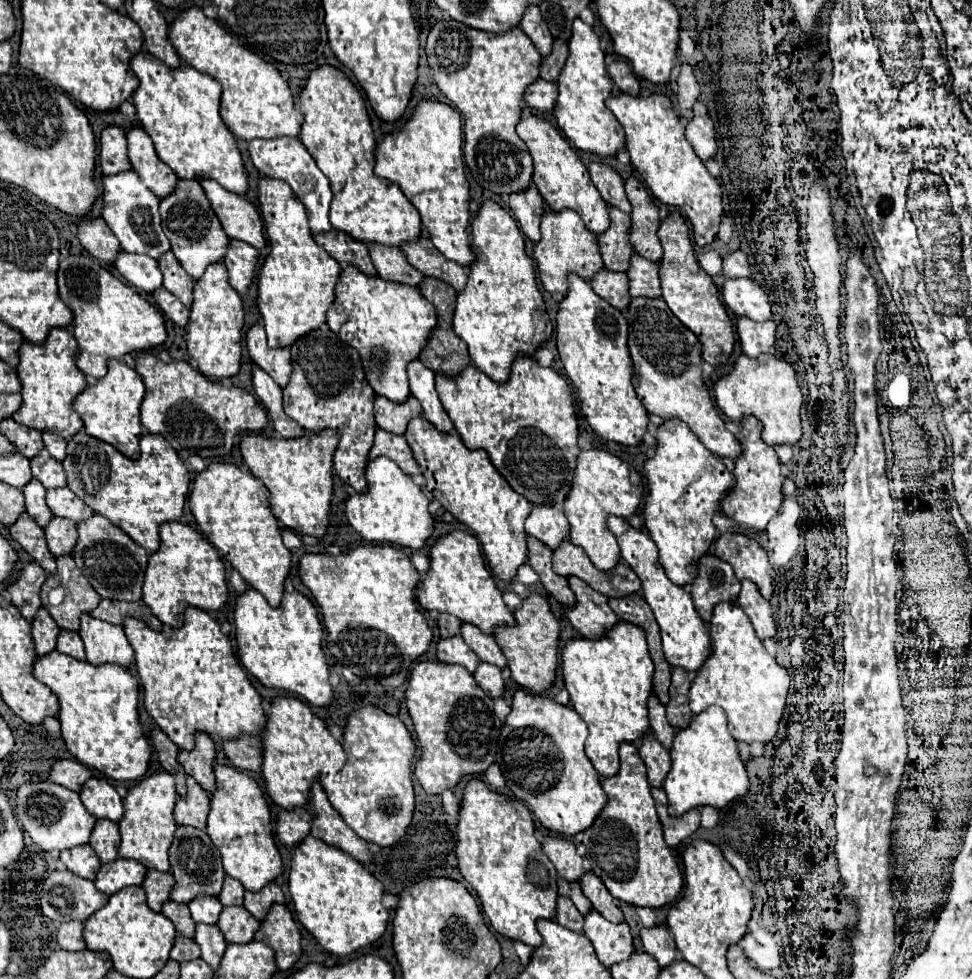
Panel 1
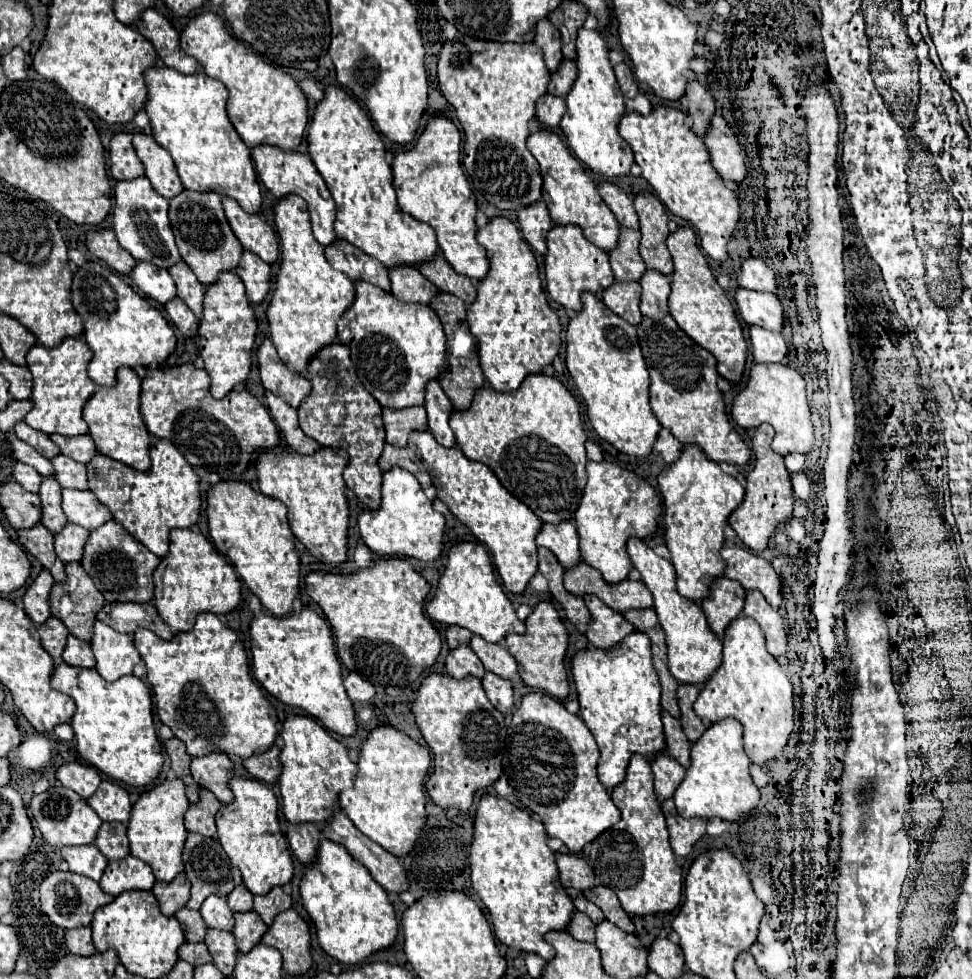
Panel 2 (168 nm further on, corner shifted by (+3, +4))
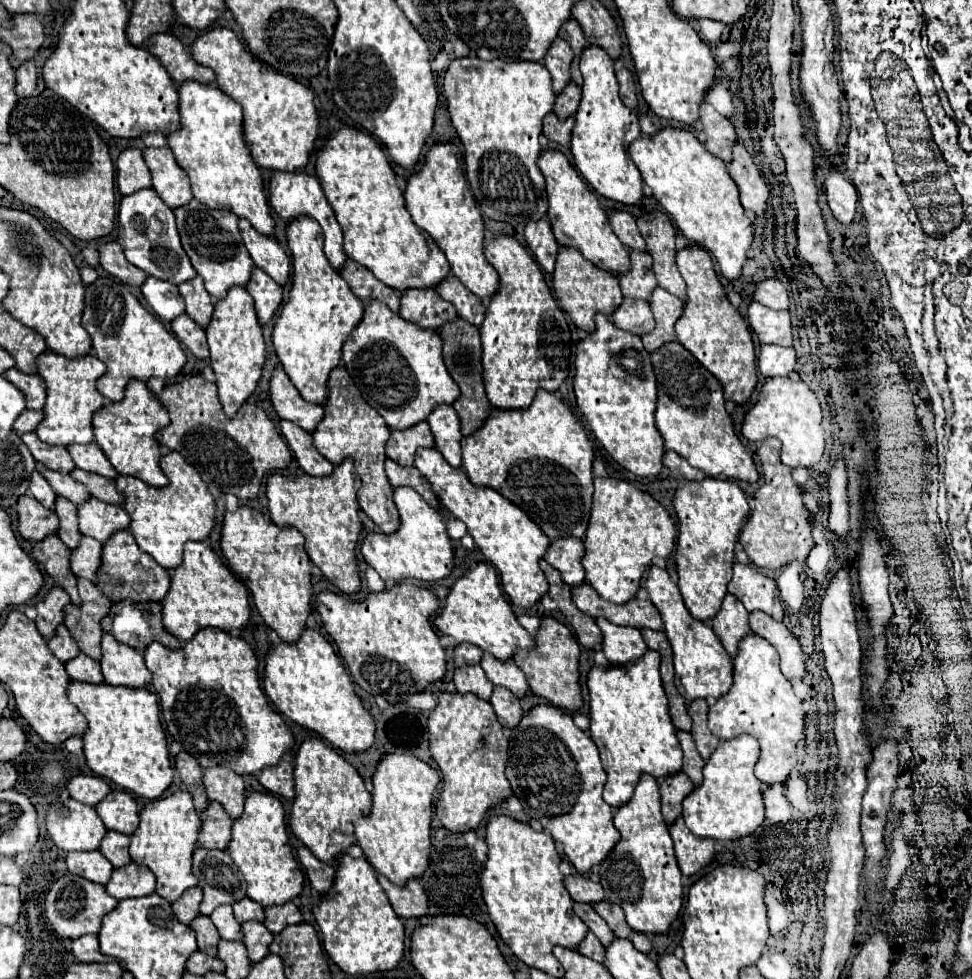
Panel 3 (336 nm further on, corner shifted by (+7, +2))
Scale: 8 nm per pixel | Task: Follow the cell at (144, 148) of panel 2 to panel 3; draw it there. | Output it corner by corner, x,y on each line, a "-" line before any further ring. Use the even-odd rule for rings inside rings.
146,147
144,161
152,173
152,189
170,207
182,207
192,199
188,175
176,163
168,147

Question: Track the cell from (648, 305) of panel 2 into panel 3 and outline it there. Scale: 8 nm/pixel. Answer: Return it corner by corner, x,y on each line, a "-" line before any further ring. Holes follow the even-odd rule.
654,289
650,295
650,309
654,313
656,327
650,333
644,333
640,339
648,351
658,349
666,341
674,341
674,323
682,313
682,299
674,297
672,293
666,293
666,289

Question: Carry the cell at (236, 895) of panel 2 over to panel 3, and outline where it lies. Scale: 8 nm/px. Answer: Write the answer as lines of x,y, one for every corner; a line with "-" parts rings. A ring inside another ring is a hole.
244,897
244,899
238,901
238,903
234,903
232,909
234,909
234,917
236,917
240,923
250,921
250,919
264,921
264,907
258,905
256,901
250,901
248,897

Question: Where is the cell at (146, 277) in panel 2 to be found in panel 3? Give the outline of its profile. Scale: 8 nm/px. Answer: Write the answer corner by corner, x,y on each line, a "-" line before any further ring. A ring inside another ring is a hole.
148,277
140,289
148,305
162,321
172,321
174,317
184,313
184,299
180,297
178,287
174,291
174,285
170,285
168,281
158,281
156,277

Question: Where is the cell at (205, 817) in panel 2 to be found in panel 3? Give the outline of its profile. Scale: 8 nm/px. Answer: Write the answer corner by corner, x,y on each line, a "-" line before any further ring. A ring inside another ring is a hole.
210,801
208,809
200,813
202,829
198,835
198,845
206,849
226,849
230,841
232,819
216,801

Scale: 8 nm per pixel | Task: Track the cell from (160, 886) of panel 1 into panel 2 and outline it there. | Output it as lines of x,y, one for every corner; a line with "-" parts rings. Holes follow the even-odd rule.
182,873
178,879
174,879
174,883
156,883
152,893
160,903
160,911
164,915
174,915
186,905
186,899
190,899
190,881

